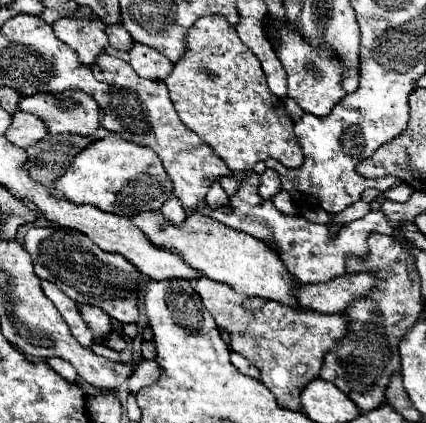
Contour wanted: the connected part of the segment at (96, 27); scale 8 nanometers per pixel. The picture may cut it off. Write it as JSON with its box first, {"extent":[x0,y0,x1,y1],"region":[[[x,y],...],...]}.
{"extent":[52,16,108,66],"region":[[[94,16],[92,20],[60,18],[52,24],[52,30],[76,52],[80,62],[86,66],[96,62],[98,54],[102,54],[108,46],[106,22],[98,16]]]}

